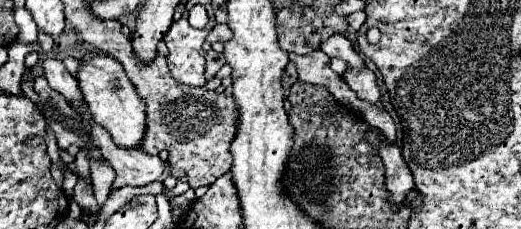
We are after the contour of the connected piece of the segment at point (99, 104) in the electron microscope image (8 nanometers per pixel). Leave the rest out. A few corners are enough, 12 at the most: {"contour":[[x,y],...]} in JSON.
{"contour":[[108,55],[76,79],[92,119],[124,149],[146,137],[146,101]]}

